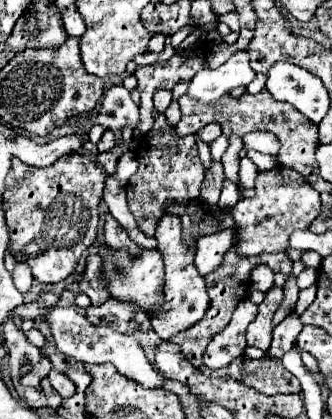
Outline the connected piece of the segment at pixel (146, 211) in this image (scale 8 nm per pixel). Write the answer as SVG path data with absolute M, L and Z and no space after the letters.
M155 113L155 125L147 135L139 139L135 149L135 159L139 163L139 171L127 183L127 205L133 213L137 227L147 235L153 237L155 225L159 217L165 213L165 205L169 203L185 203L199 197L199 189L203 183L203 165L199 163L195 135L179 137L175 135L175 127L171 127L165 115Z

